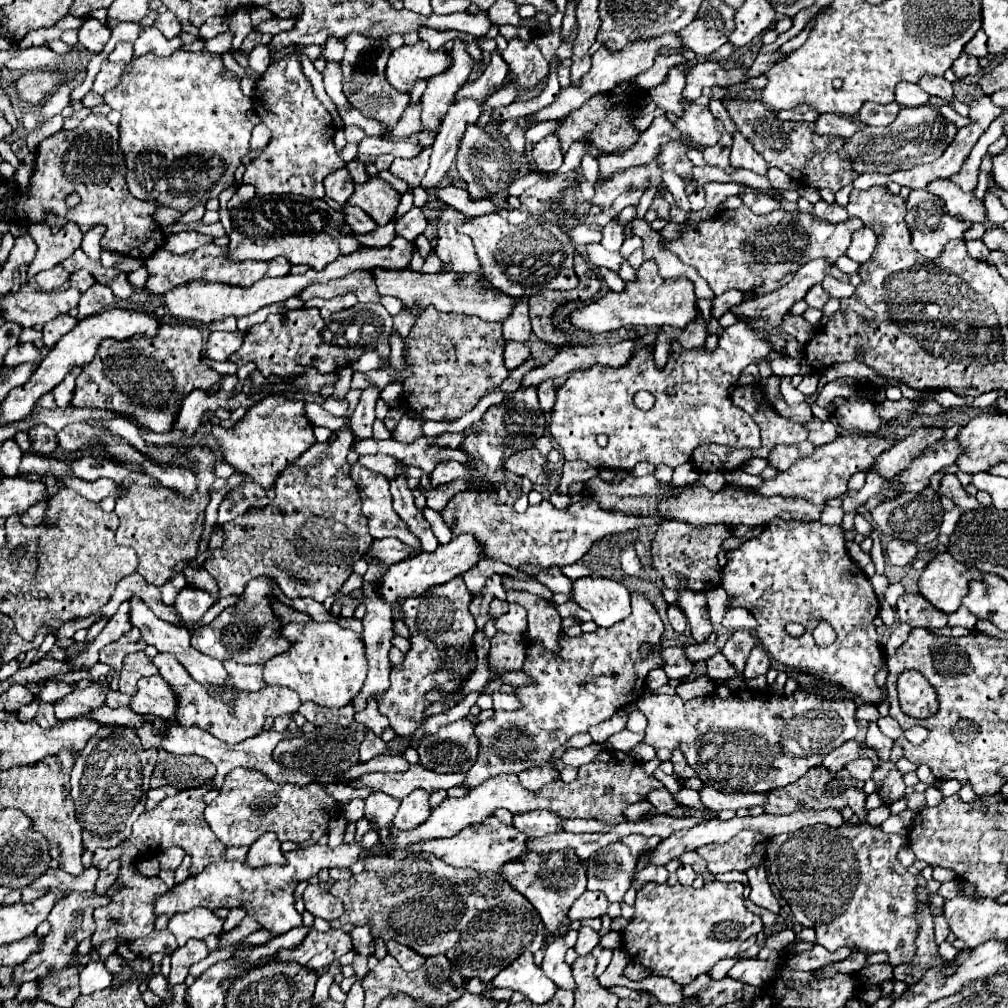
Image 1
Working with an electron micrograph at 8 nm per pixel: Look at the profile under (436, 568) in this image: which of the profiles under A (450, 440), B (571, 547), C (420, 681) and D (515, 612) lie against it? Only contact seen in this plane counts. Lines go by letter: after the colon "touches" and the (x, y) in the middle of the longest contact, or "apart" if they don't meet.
A: apart
B: touches (474, 539)
C: touches (430, 588)
D: apart

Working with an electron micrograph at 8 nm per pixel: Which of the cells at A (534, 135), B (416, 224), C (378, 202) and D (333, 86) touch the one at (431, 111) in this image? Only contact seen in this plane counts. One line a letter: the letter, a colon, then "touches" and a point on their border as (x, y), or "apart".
A: apart
B: apart
C: apart
D: apart

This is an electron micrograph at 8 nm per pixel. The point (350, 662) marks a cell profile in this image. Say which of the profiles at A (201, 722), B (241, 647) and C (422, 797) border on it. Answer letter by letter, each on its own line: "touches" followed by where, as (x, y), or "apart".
A: touches (286, 687)
B: touches (281, 651)
C: apart

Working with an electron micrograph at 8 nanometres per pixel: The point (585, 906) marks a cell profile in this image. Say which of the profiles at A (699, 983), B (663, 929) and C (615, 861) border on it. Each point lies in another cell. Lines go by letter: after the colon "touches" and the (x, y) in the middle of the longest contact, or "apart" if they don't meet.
A: apart
B: apart
C: touches (602, 893)

